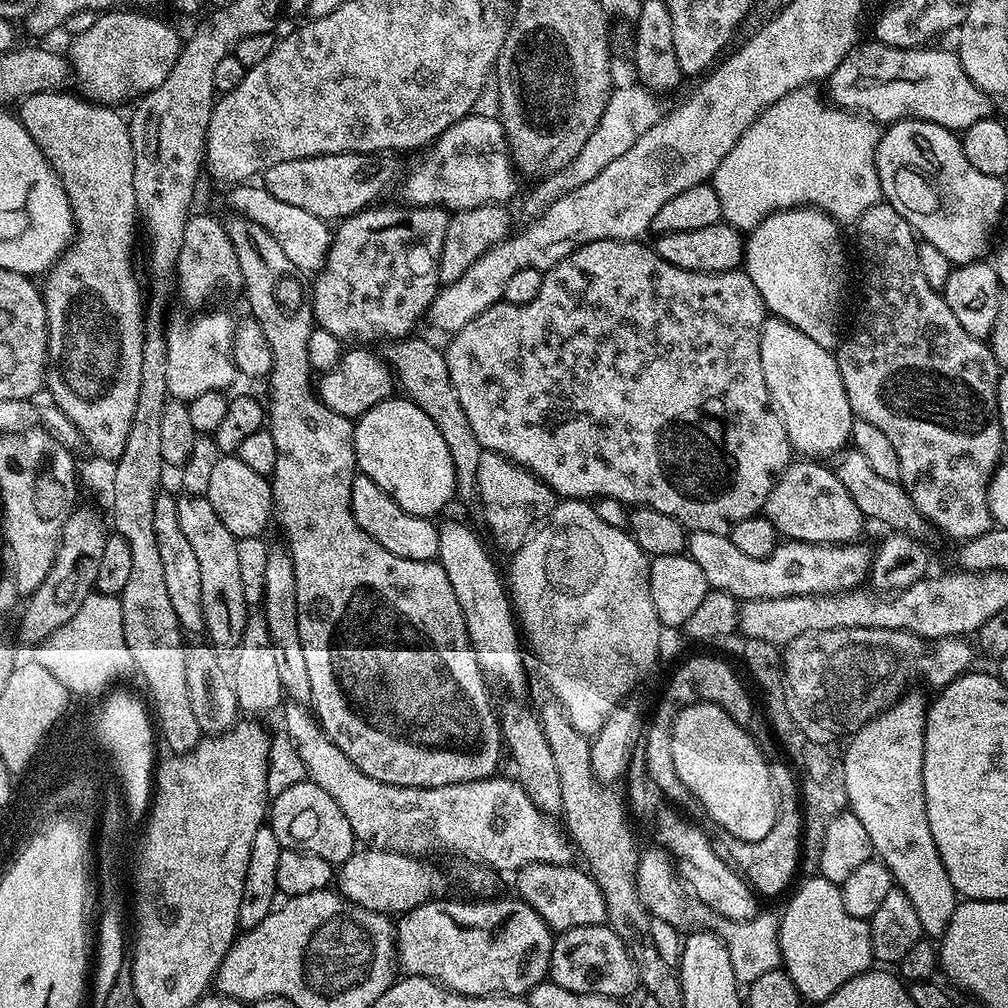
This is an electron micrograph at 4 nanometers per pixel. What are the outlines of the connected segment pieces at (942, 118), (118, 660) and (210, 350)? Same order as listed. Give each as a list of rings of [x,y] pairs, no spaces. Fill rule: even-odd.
[[[875,38],[867,40],[850,49],[846,58],[842,58],[842,62],[838,62],[835,70],[828,75],[827,99],[836,107],[863,114],[884,126],[894,124],[897,120],[925,120],[957,134],[963,133],[965,128],[974,126],[974,122],[987,120],[993,115],[993,97],[987,96],[981,88],[974,86],[974,82],[970,82],[955,51],[947,52],[944,48],[936,48],[937,46],[895,48],[886,46]]]
[[[93,590],[82,602],[78,614],[54,634],[35,645],[34,658],[38,666],[50,670],[73,697],[96,696],[100,698],[115,685],[115,680],[130,668],[126,638],[122,634],[122,606],[119,599]]]
[[[208,311],[193,315],[193,320],[176,320],[167,325],[166,386],[171,399],[187,402],[198,398],[198,394],[224,392],[238,380],[232,353],[237,321],[228,312]]]

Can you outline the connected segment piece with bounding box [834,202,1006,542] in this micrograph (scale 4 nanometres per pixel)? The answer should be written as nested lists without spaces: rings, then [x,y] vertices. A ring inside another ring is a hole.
[[[887,202],[876,204],[861,214],[858,227],[860,256],[865,260],[864,301],[860,304],[860,313],[856,316],[852,336],[845,335],[834,352],[838,374],[842,374],[842,386],[846,386],[846,398],[852,407],[852,415],[857,420],[865,420],[878,426],[878,430],[883,430],[886,438],[890,438],[890,443],[898,454],[898,463],[902,465],[899,481],[904,485],[916,509],[927,518],[929,525],[936,527],[937,524],[946,535],[953,536],[956,542],[973,540],[992,531],[994,527],[988,505],[988,483],[996,472],[996,465],[1001,463],[1000,451],[1006,448],[998,418],[998,378],[1002,370],[994,362],[994,354],[990,354],[987,343],[966,334],[966,330],[962,330],[961,324],[958,323],[958,318],[954,318],[950,306],[946,306],[943,295],[932,288],[930,282],[926,282],[926,277],[922,275],[922,266],[918,266],[918,237],[910,222],[906,222],[906,218],[898,214],[898,210],[894,210]]]

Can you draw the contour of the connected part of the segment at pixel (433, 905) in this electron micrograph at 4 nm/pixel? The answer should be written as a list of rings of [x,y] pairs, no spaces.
[[[478,898],[467,904],[464,900],[427,900],[422,906],[403,913],[395,921],[396,962],[401,973],[424,976],[463,996],[527,997],[534,986],[549,979],[548,967],[554,933],[548,923],[526,901],[519,898],[496,900]]]

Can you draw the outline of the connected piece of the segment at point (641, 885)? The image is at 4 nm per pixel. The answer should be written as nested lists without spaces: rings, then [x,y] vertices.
[[[656,848],[650,849],[649,852],[641,851],[636,871],[638,894],[642,898],[648,915],[653,920],[670,922],[670,926],[681,930],[688,930],[693,926],[703,926],[705,929],[715,932],[730,954],[730,966],[734,966],[736,982],[741,986],[750,985],[758,978],[762,978],[762,974],[775,972],[781,967],[780,943],[778,942],[780,918],[775,911],[772,913],[760,910],[748,920],[728,920],[725,916],[716,915],[703,903],[691,904],[684,897],[683,890],[676,885],[677,865],[667,851]]]

